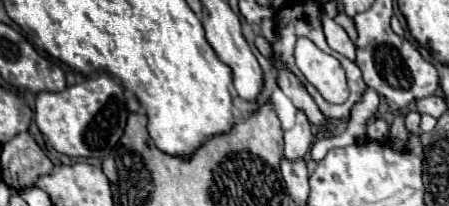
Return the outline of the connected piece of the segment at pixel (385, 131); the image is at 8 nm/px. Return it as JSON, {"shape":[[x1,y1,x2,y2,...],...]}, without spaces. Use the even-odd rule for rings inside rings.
{"shape":[[375,118,375,122,369,124,369,140,387,140,389,136,389,126,385,124,383,118]]}

